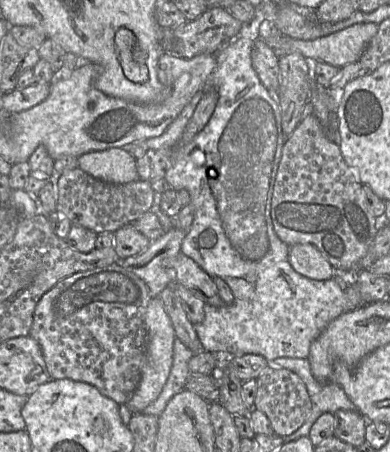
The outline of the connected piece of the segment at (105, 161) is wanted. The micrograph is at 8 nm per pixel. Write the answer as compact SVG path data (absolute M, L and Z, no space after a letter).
M124 148L88 152L79 156L77 162L82 171L107 183L139 180L136 159Z

